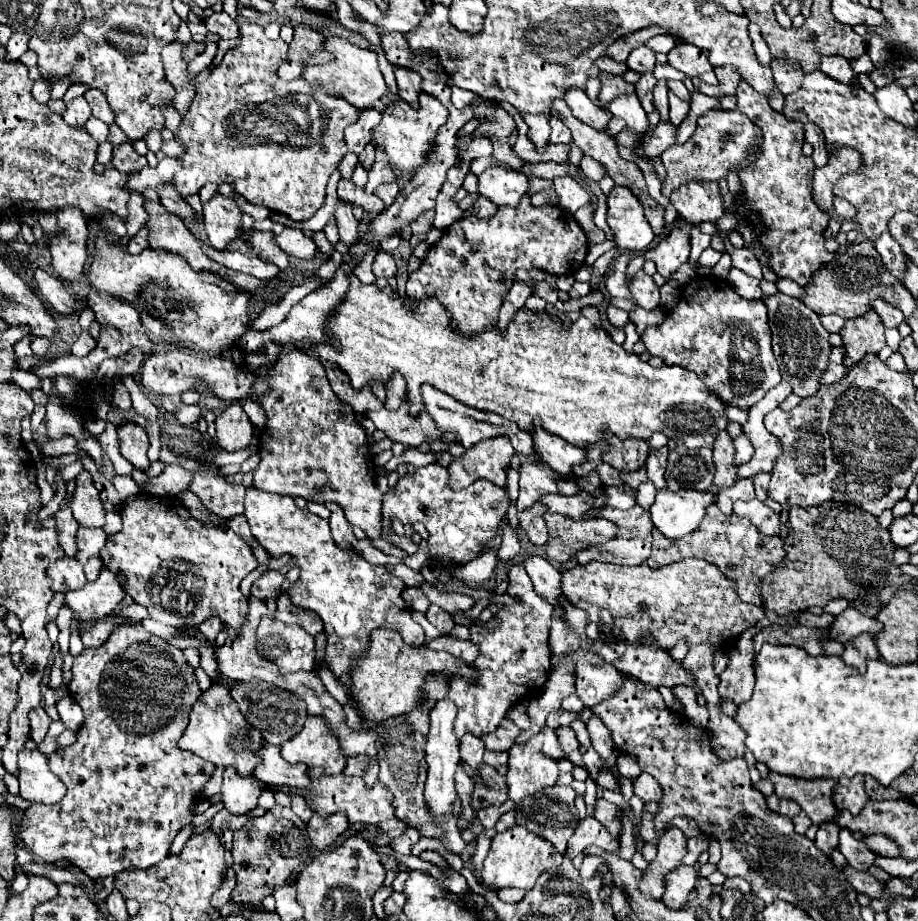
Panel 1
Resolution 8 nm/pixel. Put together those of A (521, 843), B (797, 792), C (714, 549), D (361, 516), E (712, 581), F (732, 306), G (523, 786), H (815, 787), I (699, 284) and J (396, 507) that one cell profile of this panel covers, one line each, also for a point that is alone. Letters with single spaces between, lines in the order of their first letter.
A
B H
C
D
E
F I
G
J

